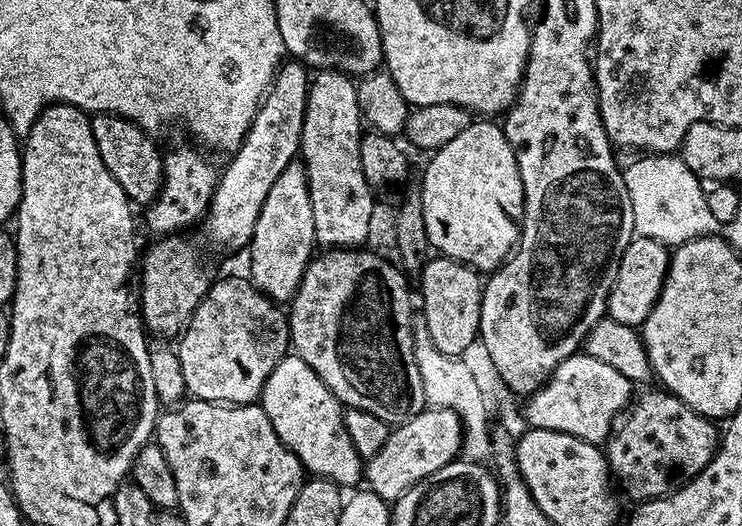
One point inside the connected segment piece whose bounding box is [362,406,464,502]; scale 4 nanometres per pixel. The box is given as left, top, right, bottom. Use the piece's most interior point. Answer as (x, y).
(414, 449)

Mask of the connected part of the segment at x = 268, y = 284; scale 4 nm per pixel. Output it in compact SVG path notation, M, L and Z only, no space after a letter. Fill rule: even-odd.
M293 162L286 166L286 170L282 170L282 174L278 174L278 178L274 178L274 186L270 186L266 202L262 202L258 222L254 222L252 243L246 249L249 272L247 275L256 285L256 289L264 293L269 300L291 301L316 247L314 206L310 206L308 179L303 163Z

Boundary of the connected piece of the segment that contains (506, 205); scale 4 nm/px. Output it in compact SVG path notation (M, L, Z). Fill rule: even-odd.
M488 118L477 119L466 130L462 130L462 134L458 134L458 138L454 138L451 142L446 142L446 146L437 148L435 152L427 157L428 165L422 168L423 182L422 190L422 211L425 218L426 234L428 235L429 245L439 255L448 257L449 260L457 260L460 264L466 264L470 268L475 268L481 274L491 274L512 255L515 246L520 241L520 225L524 218L524 187L522 186L522 178L518 174L518 166L516 165L516 155L510 146L510 142L506 138L503 127L499 123L493 122Z

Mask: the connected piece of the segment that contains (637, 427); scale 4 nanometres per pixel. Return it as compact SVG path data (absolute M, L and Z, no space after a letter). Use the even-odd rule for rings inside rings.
M656 388L646 389L641 396L639 393L631 401L623 417L624 425L622 425L622 420L619 427L609 435L606 441L608 467L619 491L623 495L625 492L632 502L643 502L658 496L670 495L689 480L693 480L712 460L718 447L718 428L713 421L698 414L690 406L686 406L686 402L679 400L673 392Z

